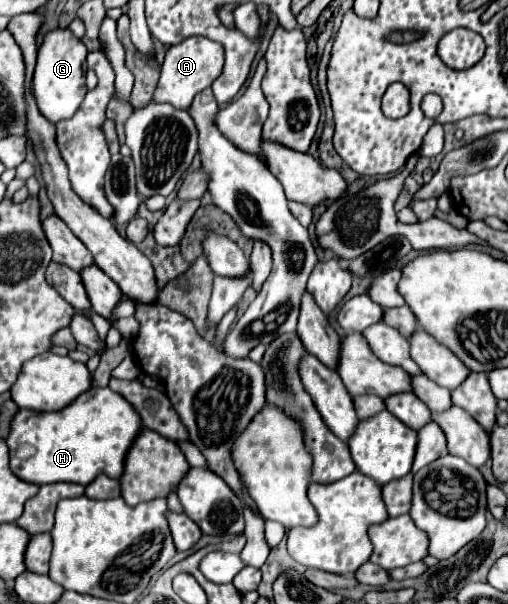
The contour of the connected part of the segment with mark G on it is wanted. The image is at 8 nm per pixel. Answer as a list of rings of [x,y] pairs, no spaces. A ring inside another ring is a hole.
[[[57,28],[45,34],[43,44],[37,50],[37,66],[33,74],[33,94],[37,100],[37,106],[41,114],[51,120],[51,124],[57,124],[59,120],[71,118],[79,104],[83,102],[87,94],[85,86],[85,74],[87,74],[87,48],[85,44],[73,36],[67,28]]]

